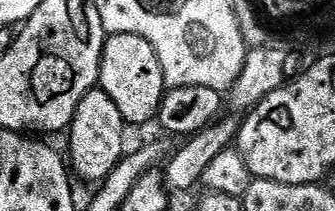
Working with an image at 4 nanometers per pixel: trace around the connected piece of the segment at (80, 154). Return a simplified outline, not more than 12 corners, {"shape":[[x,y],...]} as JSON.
{"shape":[[87,93],[68,128],[76,175],[101,184],[126,151],[116,101]]}

